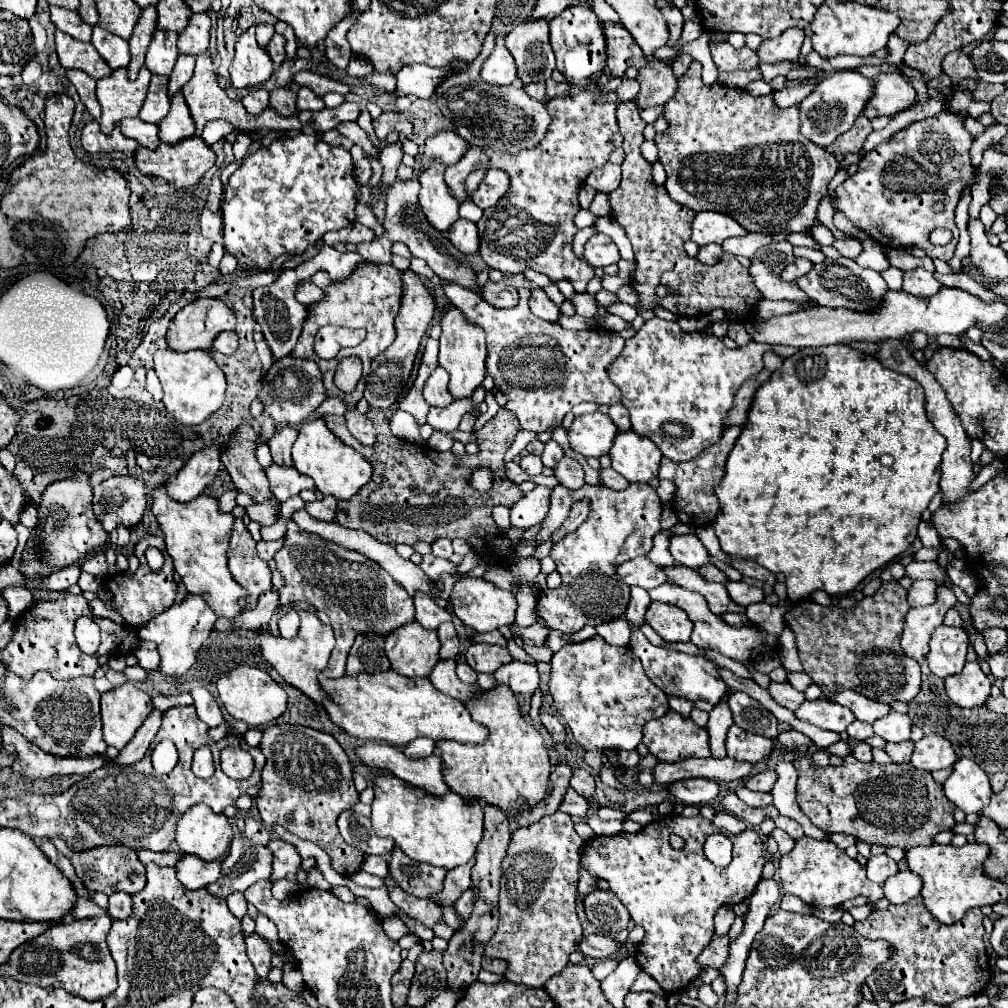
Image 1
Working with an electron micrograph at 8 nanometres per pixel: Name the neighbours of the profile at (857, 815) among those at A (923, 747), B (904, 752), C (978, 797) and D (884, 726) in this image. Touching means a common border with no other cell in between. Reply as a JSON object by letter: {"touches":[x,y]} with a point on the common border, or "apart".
{"A":{"touches":[919,768]},"B":{"touches":[901,763]},"C":{"touches":[947,797]},"D":"apart"}

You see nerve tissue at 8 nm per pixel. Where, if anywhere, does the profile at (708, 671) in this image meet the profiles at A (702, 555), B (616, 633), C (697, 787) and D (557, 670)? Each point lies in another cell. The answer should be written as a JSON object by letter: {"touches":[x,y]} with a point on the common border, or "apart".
{"A":"apart","B":{"touches":[629,638]},"C":"apart","D":{"touches":[645,672]}}

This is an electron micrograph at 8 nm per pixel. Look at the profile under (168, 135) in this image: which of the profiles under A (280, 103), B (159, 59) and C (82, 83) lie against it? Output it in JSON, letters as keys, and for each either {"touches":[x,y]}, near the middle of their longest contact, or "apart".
{"A":"apart","B":"apart","C":"apart"}

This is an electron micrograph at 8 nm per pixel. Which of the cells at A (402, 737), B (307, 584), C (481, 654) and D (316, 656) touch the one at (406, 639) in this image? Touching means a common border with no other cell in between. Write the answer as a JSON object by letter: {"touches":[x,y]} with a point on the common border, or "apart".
{"A":{"touches":[407,676]},"B":{"touches":[399,627]},"C":"apart","D":"apart"}

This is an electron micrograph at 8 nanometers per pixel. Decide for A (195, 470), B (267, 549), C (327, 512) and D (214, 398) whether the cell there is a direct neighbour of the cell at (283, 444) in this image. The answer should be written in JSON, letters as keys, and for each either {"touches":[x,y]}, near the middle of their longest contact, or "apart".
{"A":"apart","B":"apart","C":"apart","D":"apart"}

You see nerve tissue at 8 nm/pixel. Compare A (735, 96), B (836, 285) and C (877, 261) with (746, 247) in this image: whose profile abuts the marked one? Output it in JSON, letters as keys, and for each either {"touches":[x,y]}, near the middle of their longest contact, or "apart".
{"A":{"touches":[760,232]},"B":"apart","C":"apart"}

